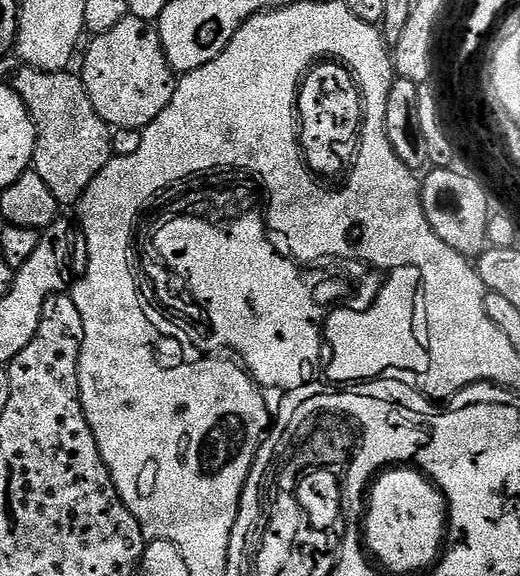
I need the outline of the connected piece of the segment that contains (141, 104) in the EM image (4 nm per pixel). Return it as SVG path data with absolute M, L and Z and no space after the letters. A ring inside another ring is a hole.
M129 16L91 41L84 54L82 77L92 106L109 127L143 131L170 104L178 81L164 55L159 33L142 19Z

